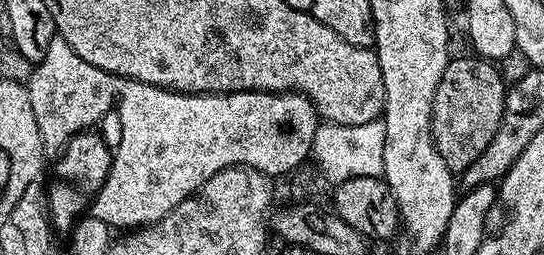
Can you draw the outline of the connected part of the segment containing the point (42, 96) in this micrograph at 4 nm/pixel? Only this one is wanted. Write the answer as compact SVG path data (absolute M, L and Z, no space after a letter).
M55 34L44 60L32 69L27 80L31 106L34 109L36 124L39 125L40 135L43 136L46 155L53 156L54 154L55 156L62 153L67 141L72 136L94 129L95 124L103 119L114 107L119 118L118 137L128 134L129 131L134 131L134 128L140 126L138 118L143 115L140 110L143 103L143 98L141 98L143 83L143 81L137 81L134 78L120 77L118 74L108 73L103 69L96 68L93 64L88 64L70 48L60 35Z

